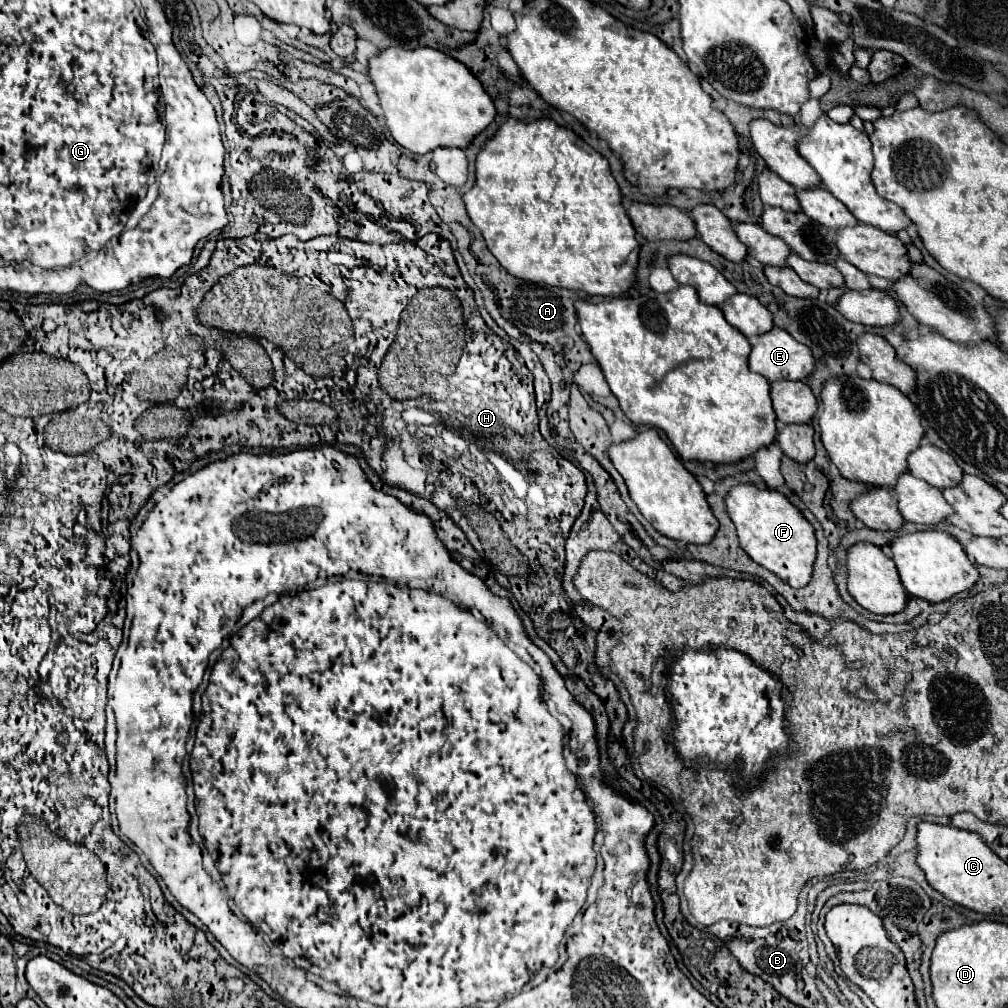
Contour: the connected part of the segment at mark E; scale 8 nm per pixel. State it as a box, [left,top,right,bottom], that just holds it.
[749,328,815,382]

